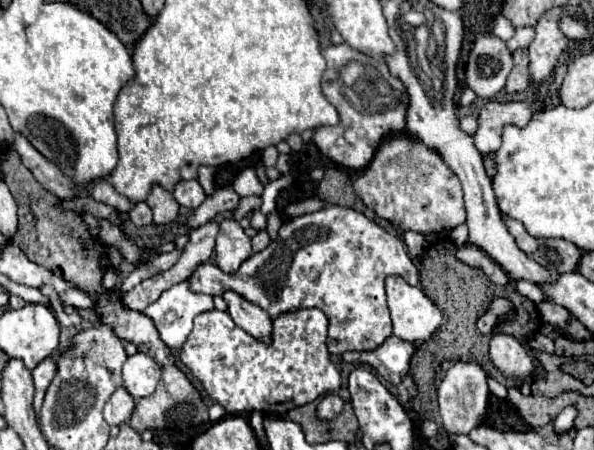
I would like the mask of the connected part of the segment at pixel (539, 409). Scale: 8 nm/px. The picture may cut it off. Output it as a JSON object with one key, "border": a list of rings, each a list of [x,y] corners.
{"border":[[[518,387],[508,389],[508,399],[516,405],[518,413],[530,427],[542,427],[564,409],[564,393],[556,399],[546,397],[534,397],[534,395],[522,395]]]}

